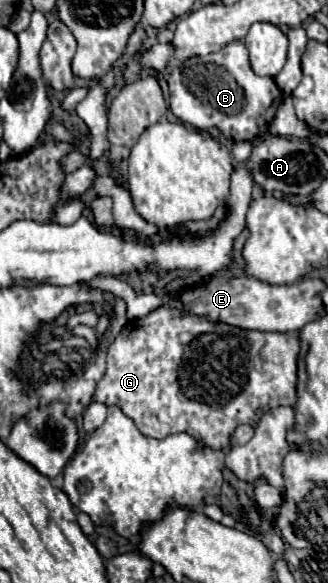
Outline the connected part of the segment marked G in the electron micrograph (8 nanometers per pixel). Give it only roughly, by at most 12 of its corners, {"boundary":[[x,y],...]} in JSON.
{"boundary":[[161,306],[95,402],[225,450],[295,406],[297,334]]}

